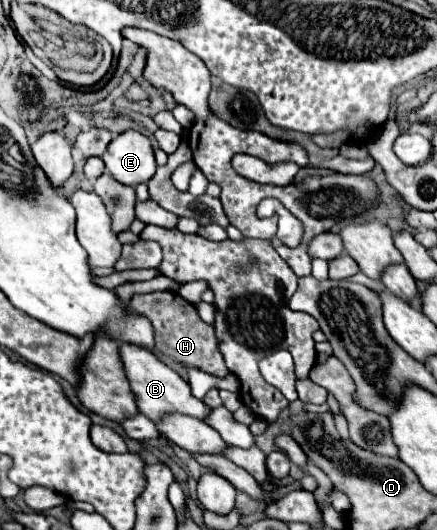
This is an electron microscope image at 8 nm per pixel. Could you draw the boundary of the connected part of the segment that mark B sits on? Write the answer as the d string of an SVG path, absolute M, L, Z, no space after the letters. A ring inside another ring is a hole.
M121 343L119 345L119 359L123 363L123 371L127 373L131 391L135 391L133 395L135 395L139 411L143 415L147 415L151 421L159 419L159 415L163 415L167 411L191 415L191 417L197 417L197 419L205 419L207 417L209 407L203 401L199 401L199 399L195 399L191 395L189 383L185 383L181 379L181 375L175 373L171 367L167 367L165 363L161 363L151 351L139 349L139 347L131 345L131 343Z

